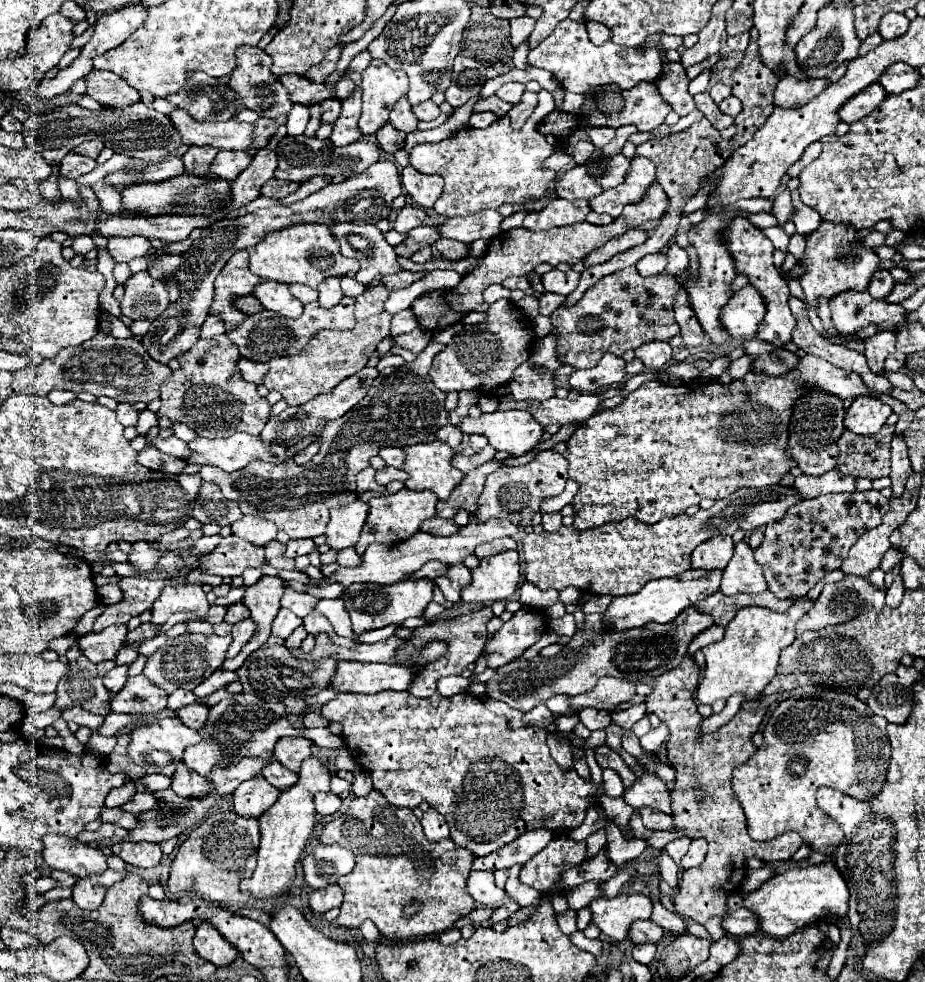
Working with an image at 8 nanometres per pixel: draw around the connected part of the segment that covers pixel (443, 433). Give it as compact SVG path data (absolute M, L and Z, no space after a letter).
M446 424L444 428L438 428L436 438L438 438L438 440L442 440L442 442L446 442L450 448L458 450L458 448L460 448L460 444L462 444L462 440L464 440L464 434L460 432L460 428L458 428L458 426Z

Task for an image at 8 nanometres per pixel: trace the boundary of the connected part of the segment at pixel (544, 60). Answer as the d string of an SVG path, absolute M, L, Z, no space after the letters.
M566 18L556 26L552 36L548 36L542 44L538 44L538 48L530 50L528 64L552 72L556 80L560 82L560 86L568 92L584 94L596 86L606 86L606 84L616 84L622 90L630 90L640 82L658 80L662 72L658 42L662 42L664 48L678 48L682 44L682 38L680 36L650 36L648 44L644 44L640 52L636 52L634 48L620 48L618 44L612 44L610 40L604 46L594 46L588 40L586 24Z

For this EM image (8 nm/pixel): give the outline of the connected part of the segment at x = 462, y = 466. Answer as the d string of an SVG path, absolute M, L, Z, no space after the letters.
M488 444L482 452L478 452L478 454L474 454L474 456L454 454L454 458L452 458L452 466L454 466L454 468L458 468L460 472L470 472L470 470L478 468L480 464L484 464L484 462L492 460L492 458L494 458L494 454L496 454L496 450Z

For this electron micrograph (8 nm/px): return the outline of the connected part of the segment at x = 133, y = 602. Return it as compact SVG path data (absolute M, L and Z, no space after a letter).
M138 576L136 580L134 578L120 580L124 600L118 604L106 606L106 610L94 622L94 632L102 632L112 624L126 624L130 618L140 616L144 610L152 608L166 580L148 580L148 578L142 580L142 578L144 576Z

